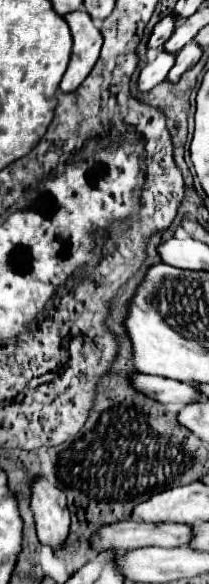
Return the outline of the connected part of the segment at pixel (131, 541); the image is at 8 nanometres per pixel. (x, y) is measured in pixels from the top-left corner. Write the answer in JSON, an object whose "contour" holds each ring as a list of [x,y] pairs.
{"contour":[[[128,520],[126,524],[112,524],[110,528],[102,528],[98,536],[92,538],[92,546],[96,552],[102,548],[142,548],[142,546],[162,546],[162,548],[176,548],[184,546],[192,540],[192,526],[176,524],[176,522],[134,522]]]}

